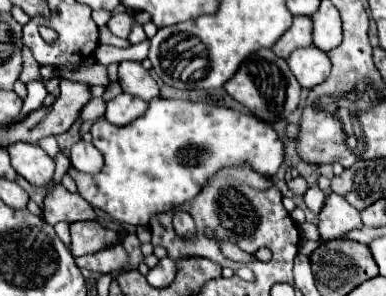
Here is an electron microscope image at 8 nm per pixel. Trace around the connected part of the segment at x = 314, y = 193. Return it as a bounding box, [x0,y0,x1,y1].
[303,186,325,214]

